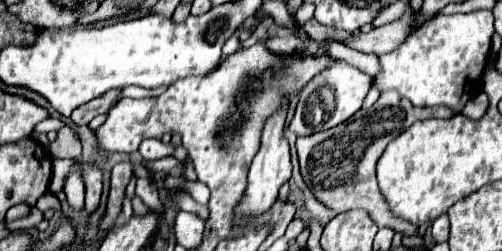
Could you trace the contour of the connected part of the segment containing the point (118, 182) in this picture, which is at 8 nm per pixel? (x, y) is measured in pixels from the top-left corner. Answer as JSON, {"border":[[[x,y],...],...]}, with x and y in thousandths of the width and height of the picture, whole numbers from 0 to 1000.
{"border":[[[243,641],[227,657],[223,673],[223,729],[219,729],[219,777],[215,777],[215,833],[211,857],[199,888],[203,912],[223,912],[239,841],[243,841],[243,801],[247,801],[247,761],[259,713],[267,705],[267,649],[263,641]]]}

